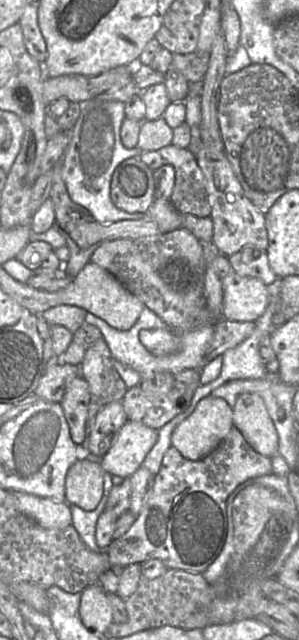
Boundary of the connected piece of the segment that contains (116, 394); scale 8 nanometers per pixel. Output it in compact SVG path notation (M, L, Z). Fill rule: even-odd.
M103 337L86 349L80 373L88 382L91 394L86 438L84 444L78 445L84 453L97 413L104 405L121 401L128 388L113 364L112 353Z

